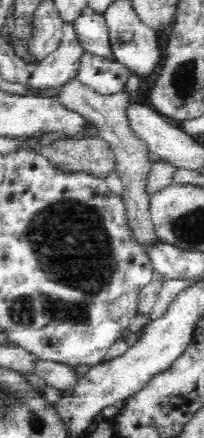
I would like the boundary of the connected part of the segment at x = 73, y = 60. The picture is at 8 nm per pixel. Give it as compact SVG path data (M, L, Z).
M64 23L62 42L58 48L42 59L39 64L31 67L30 78L24 85L30 90L50 90L60 88L70 78L76 77L80 66L80 54L84 52L78 41L76 29L72 23Z

